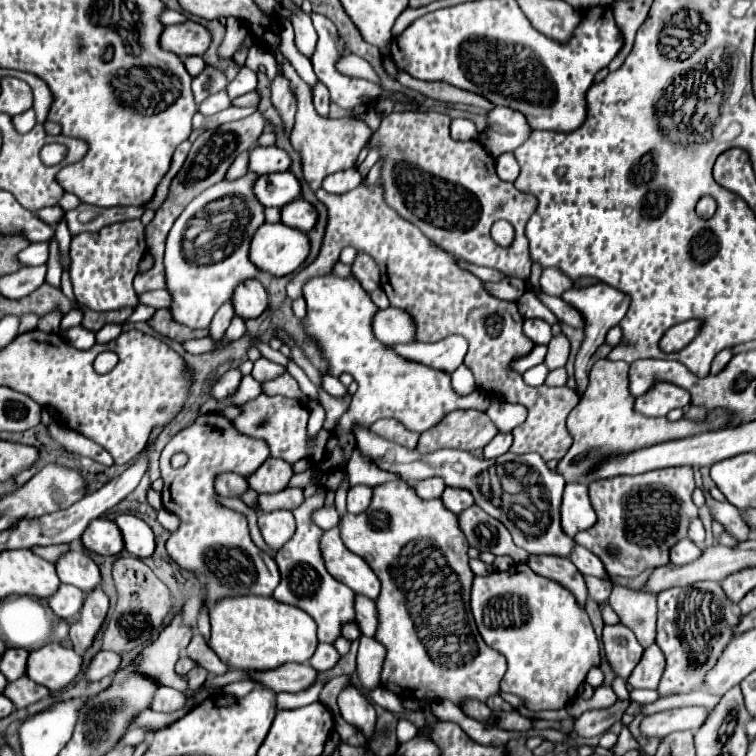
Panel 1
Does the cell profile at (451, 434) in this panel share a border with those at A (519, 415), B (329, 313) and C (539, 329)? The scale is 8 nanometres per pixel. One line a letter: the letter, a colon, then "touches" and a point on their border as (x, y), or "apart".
A: touches (492, 421)
B: touches (450, 413)
C: apart

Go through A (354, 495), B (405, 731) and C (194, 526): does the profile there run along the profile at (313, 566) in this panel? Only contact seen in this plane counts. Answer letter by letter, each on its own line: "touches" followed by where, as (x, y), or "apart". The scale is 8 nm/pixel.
A: apart
B: apart
C: touches (279, 574)

